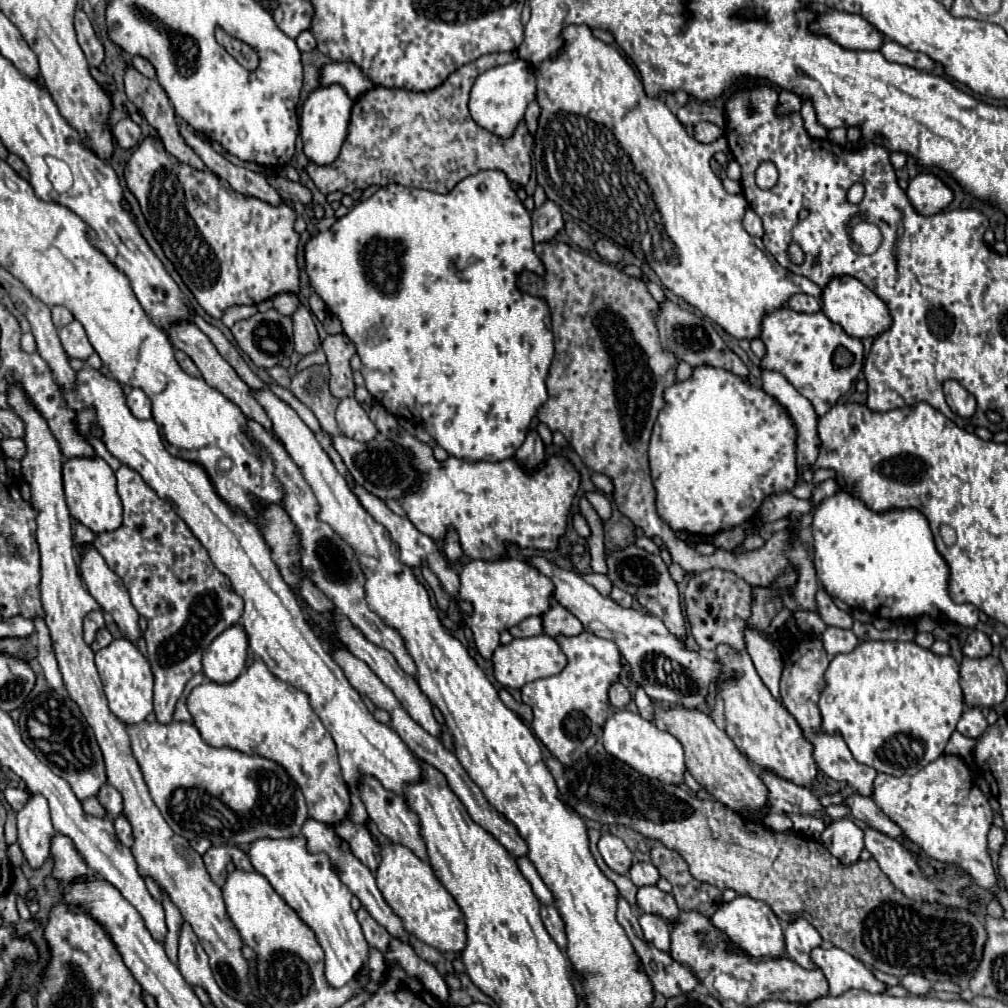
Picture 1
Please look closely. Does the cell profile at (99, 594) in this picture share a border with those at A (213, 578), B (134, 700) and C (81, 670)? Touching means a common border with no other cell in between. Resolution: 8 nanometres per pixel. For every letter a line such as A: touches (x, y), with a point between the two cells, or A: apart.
A: touches (119, 577)
B: touches (128, 639)
C: touches (84, 585)

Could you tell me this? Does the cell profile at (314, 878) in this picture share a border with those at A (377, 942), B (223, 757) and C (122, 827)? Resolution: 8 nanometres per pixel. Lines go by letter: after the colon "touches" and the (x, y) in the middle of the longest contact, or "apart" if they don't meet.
A: touches (362, 929)
B: touches (275, 838)
C: apart

